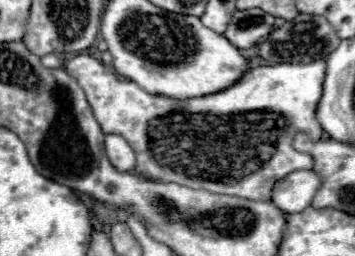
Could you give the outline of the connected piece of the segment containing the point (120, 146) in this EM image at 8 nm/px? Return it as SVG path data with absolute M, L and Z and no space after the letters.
M106 135L106 155L116 169L132 171L136 165L134 149L120 135Z

